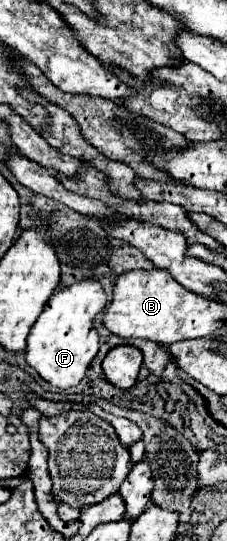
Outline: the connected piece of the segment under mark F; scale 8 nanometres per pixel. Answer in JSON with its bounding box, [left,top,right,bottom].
[26,279,108,389]

